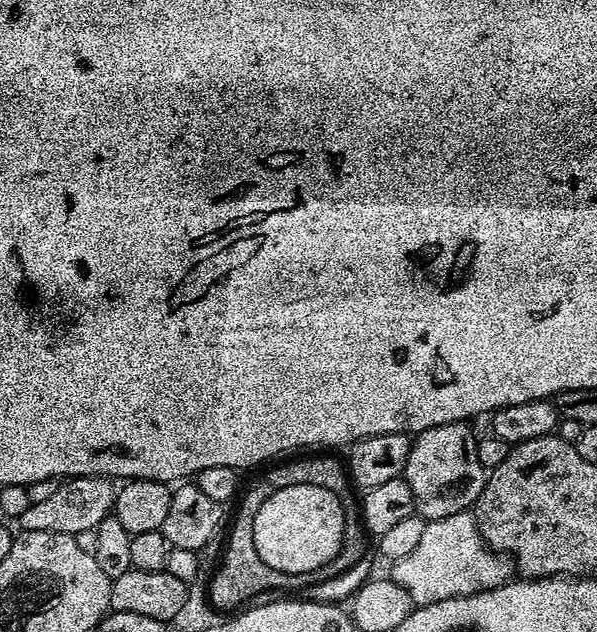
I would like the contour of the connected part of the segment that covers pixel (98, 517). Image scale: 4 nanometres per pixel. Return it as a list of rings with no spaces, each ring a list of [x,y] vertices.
[[[70,477],[61,480],[48,498],[34,503],[22,511],[18,519],[23,531],[50,531],[51,533],[70,533],[99,530],[104,520],[109,520],[116,504],[117,486],[107,477]]]

